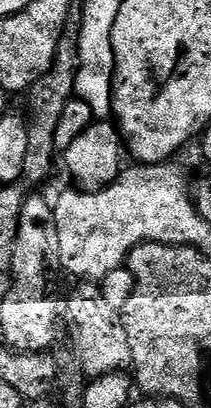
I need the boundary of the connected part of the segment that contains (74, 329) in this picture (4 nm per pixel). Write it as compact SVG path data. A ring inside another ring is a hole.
M96 284L85 294L78 294L72 289L68 293L67 302L65 298L67 330L71 333L71 342L79 356L79 366L91 380L126 371L132 365L129 336L125 333L120 311L103 295L102 288L102 285Z

